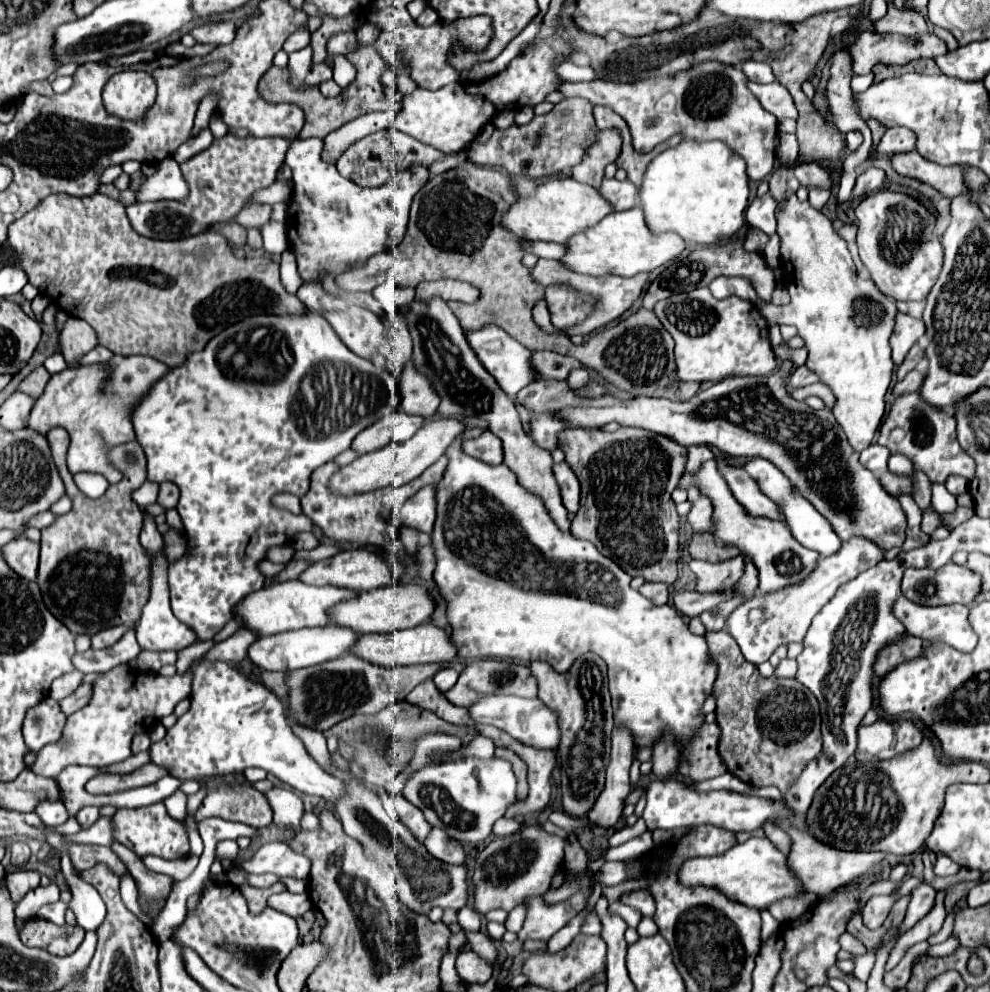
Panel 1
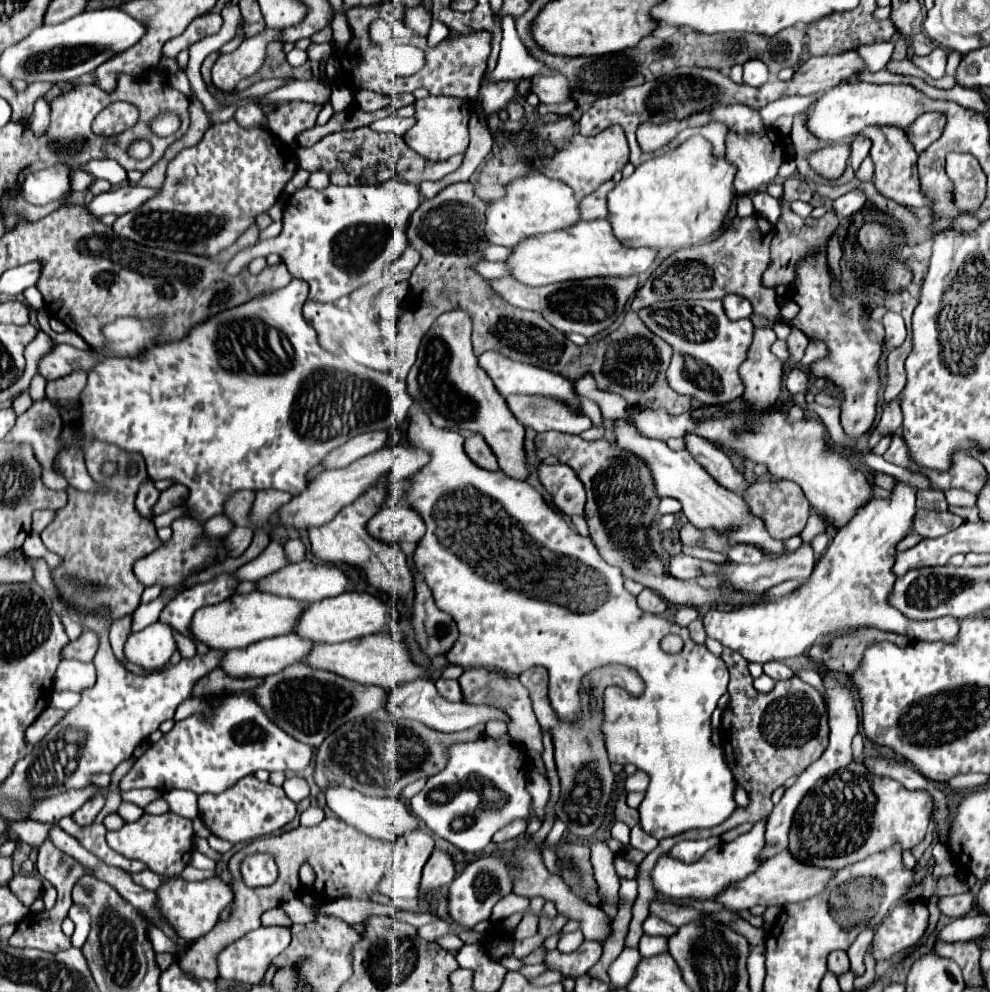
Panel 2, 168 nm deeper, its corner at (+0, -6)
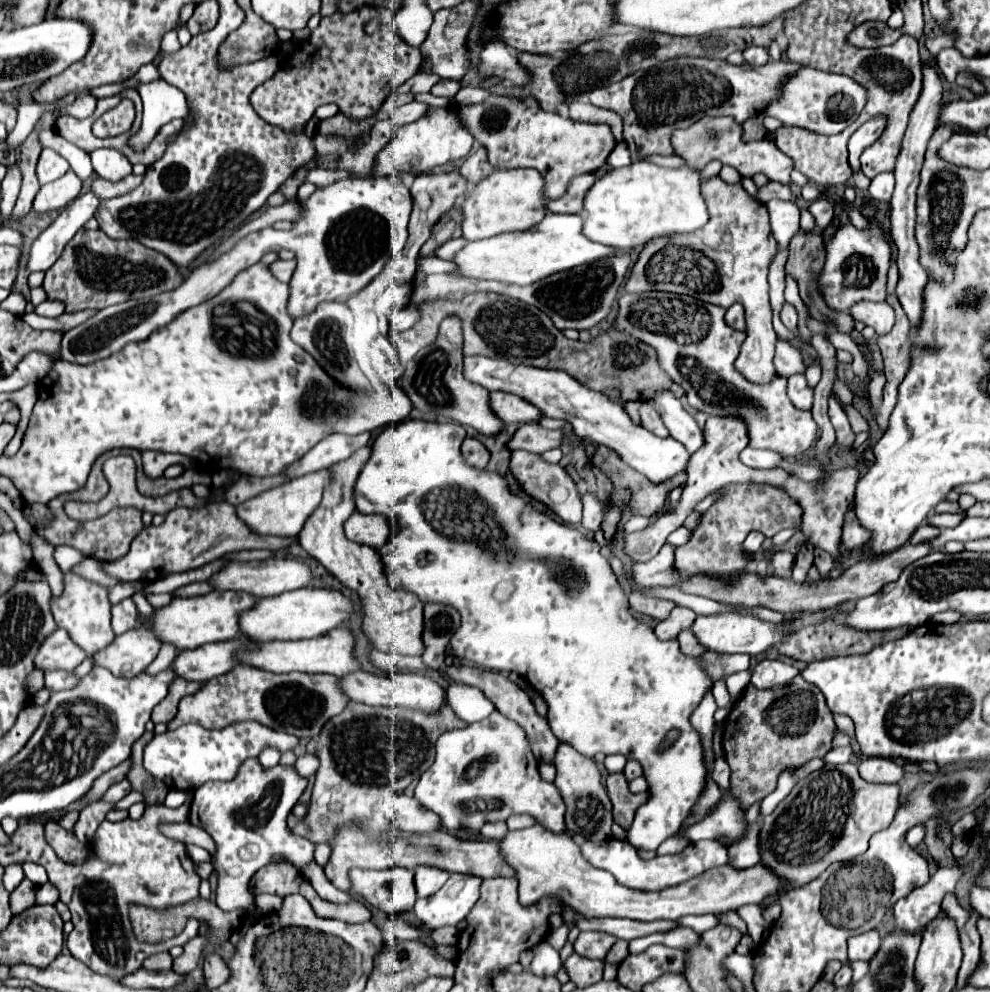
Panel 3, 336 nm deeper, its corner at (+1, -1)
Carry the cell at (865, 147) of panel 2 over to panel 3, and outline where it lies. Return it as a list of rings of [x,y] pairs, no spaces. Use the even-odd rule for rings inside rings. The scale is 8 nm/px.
[[[877,116],[877,118],[871,118],[869,122],[865,122],[849,140],[849,164],[853,170],[859,170],[859,156],[861,152],[871,146],[879,136],[881,136],[881,130],[885,128],[885,118]]]

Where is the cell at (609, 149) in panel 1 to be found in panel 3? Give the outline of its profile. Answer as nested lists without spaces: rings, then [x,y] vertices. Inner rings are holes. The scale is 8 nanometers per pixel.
[[[493,94],[491,98],[487,98],[481,104],[461,106],[459,108],[459,118],[461,118],[463,126],[473,134],[473,138],[479,140],[487,148],[489,162],[495,168],[535,168],[535,170],[539,170],[541,176],[545,178],[545,196],[551,198],[551,200],[561,198],[567,192],[569,182],[575,176],[597,172],[597,168],[601,168],[607,162],[607,156],[617,146],[617,140],[615,140],[609,126],[575,122],[575,120],[563,118],[559,114],[543,112],[533,98],[515,100],[515,98]]]

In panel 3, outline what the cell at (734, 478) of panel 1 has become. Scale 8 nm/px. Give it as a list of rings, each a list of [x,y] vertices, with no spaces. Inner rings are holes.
[[[661,392],[657,398],[649,400],[649,404],[663,418],[663,424],[667,426],[669,434],[675,440],[679,440],[687,448],[689,454],[697,452],[705,444],[703,430],[697,426],[697,422],[691,418],[691,414],[683,410],[681,402],[673,394]]]

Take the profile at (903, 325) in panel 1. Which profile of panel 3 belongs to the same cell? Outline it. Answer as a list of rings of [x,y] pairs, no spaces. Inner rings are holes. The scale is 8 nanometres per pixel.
[[[857,302],[857,306],[849,308],[853,320],[865,322],[865,326],[875,328],[879,336],[889,334],[895,326],[895,312],[887,302]]]

